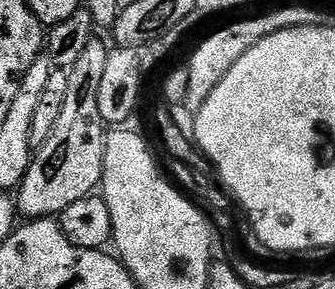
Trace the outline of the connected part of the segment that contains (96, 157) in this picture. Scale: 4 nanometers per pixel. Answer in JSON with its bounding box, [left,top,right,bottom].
[16,38,110,219]

